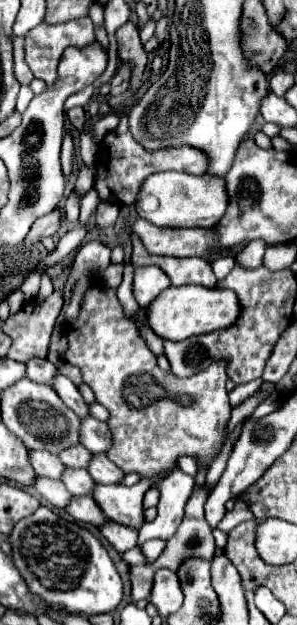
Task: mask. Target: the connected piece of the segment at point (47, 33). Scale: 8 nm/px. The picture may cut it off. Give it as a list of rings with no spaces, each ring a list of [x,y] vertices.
[[[83,16],[83,18],[71,20],[71,22],[63,22],[63,24],[47,24],[47,22],[41,22],[33,30],[29,30],[25,34],[25,62],[29,64],[29,68],[35,74],[35,78],[41,78],[47,84],[53,84],[53,80],[57,78],[57,62],[59,62],[63,50],[67,46],[79,46],[81,48],[85,44],[91,44],[95,40],[93,28],[95,26],[93,26],[91,18],[89,16]]]

